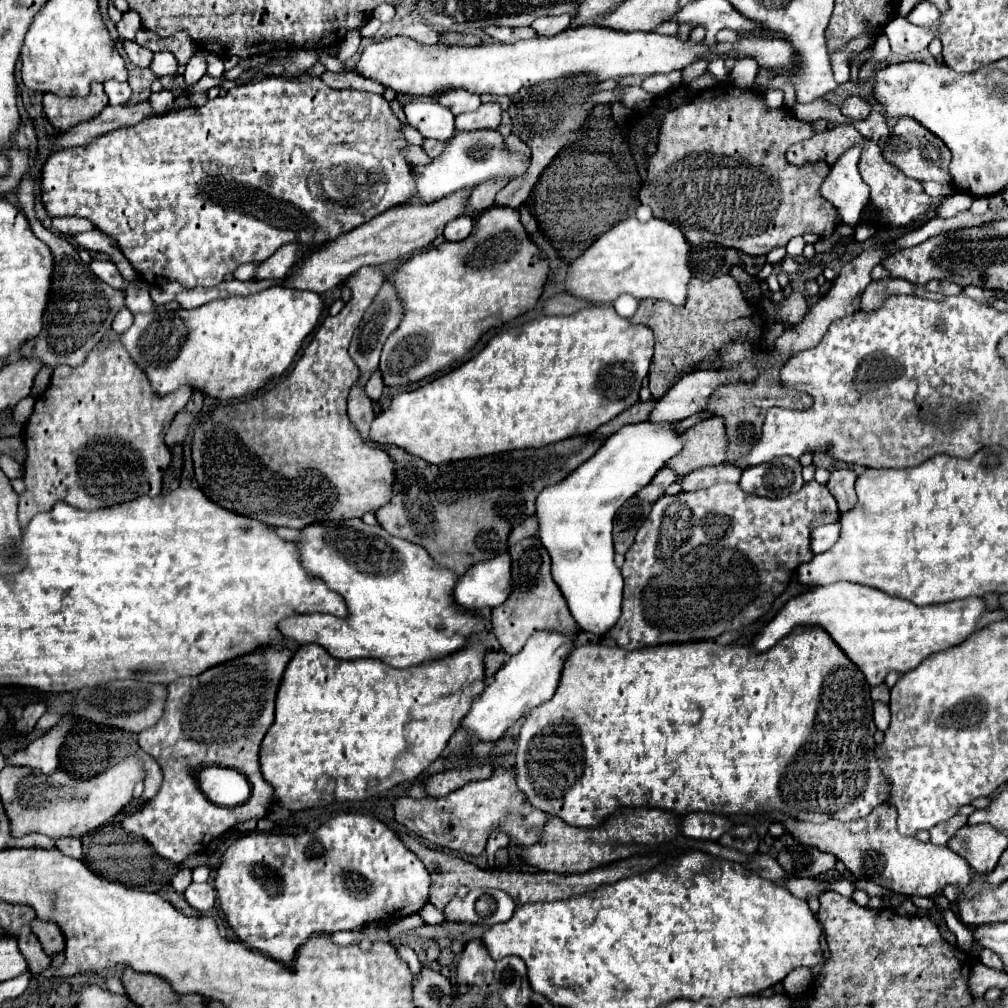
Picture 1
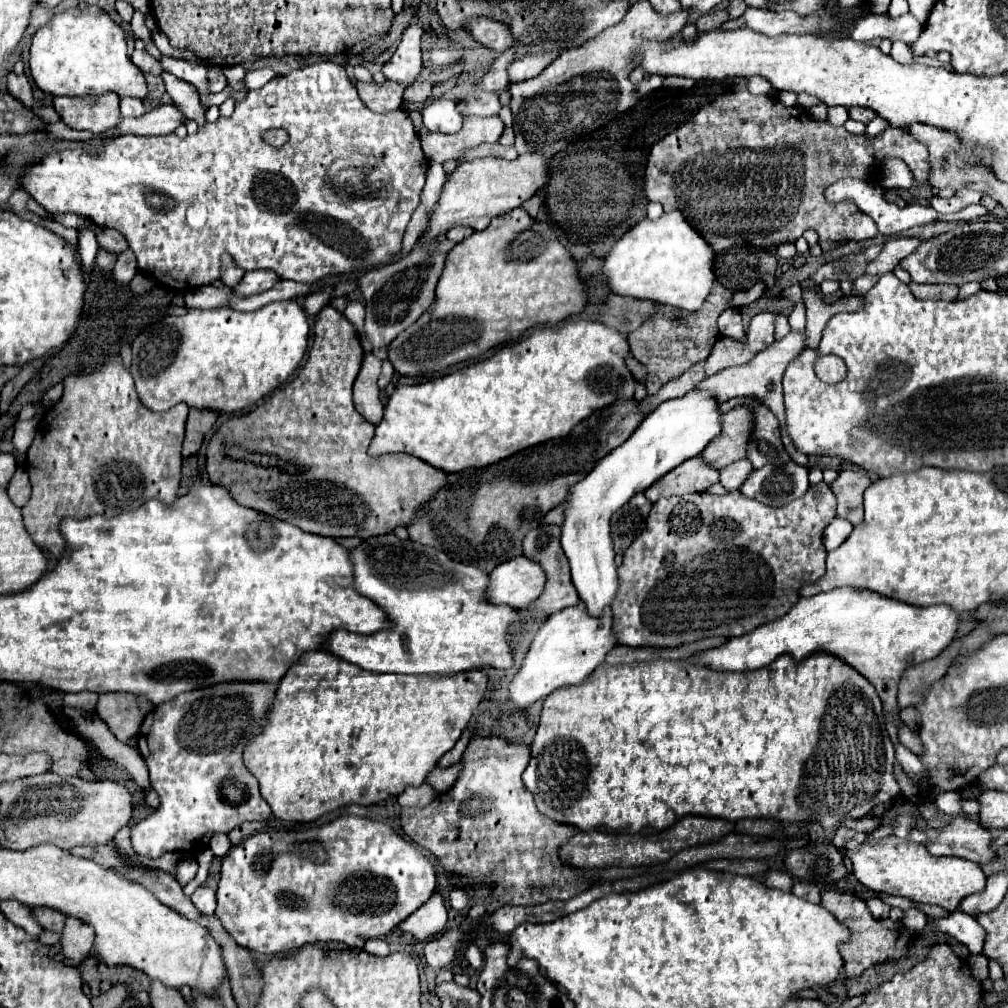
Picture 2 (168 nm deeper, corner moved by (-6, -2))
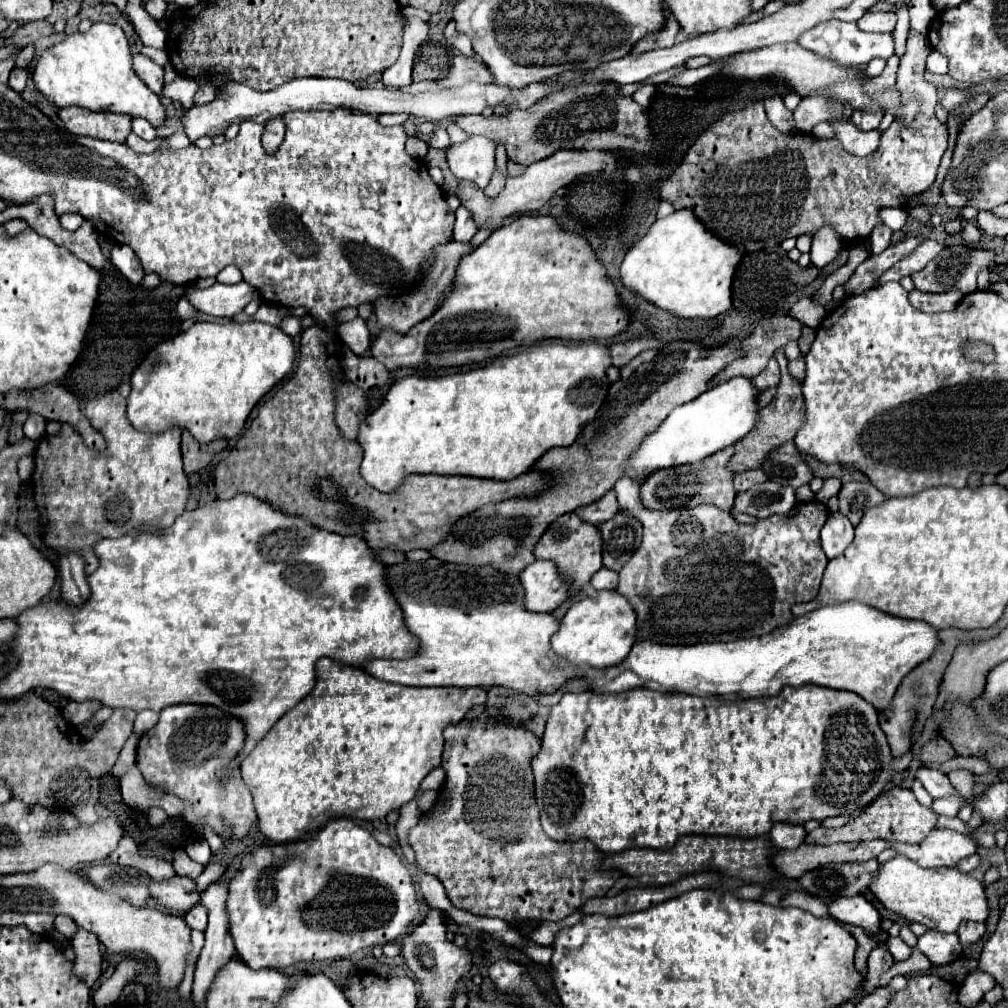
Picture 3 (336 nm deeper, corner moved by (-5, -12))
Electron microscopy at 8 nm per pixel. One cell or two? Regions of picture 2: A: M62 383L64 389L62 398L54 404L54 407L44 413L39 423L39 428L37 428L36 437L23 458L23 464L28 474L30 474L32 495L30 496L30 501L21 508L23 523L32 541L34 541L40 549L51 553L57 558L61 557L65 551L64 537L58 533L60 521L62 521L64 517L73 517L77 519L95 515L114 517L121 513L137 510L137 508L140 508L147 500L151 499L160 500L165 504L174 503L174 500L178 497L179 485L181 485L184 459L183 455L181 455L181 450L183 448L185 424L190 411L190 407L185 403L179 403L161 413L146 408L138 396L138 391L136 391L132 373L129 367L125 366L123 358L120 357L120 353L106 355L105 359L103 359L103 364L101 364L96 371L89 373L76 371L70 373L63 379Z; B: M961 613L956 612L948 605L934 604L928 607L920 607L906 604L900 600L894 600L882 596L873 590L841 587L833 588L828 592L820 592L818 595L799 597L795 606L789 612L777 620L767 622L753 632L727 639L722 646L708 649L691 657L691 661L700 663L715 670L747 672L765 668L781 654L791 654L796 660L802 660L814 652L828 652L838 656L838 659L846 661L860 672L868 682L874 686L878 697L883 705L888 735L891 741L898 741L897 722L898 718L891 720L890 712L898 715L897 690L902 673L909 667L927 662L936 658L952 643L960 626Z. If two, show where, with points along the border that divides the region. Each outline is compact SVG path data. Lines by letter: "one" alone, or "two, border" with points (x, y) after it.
A: one
B: one

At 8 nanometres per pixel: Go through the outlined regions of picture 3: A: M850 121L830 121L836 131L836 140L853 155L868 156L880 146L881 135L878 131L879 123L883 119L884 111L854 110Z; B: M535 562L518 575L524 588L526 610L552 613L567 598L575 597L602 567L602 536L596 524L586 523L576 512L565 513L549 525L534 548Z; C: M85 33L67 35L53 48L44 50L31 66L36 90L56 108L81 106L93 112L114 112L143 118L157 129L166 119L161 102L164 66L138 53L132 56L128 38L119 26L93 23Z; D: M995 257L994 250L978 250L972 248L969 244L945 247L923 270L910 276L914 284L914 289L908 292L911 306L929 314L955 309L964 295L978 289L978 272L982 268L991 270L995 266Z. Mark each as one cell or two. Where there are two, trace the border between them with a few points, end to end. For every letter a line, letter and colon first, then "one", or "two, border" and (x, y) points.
A: two, border (849, 121), (862, 129), (877, 129)
B: two, border (536, 559), (549, 559), (557, 567), (569, 583), (570, 597)
C: two, border (132, 56), (132, 68), (136, 75), (159, 95)
D: two, border (914, 289), (928, 292), (944, 292), (957, 288), (963, 295)

